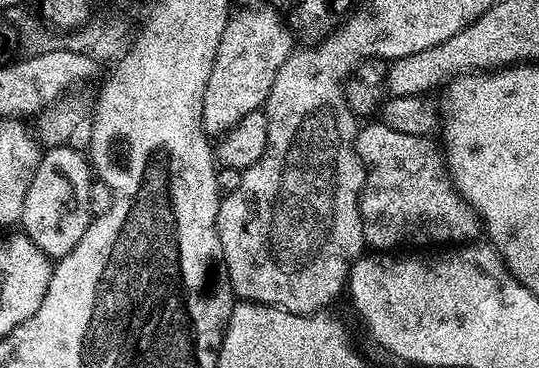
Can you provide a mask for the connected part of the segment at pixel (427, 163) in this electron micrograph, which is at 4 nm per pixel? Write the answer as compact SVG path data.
M382 120L371 121L359 129L356 145L366 167L360 216L367 247L390 252L406 241L470 244L483 237L482 215L455 185L443 147L434 140L396 131Z

